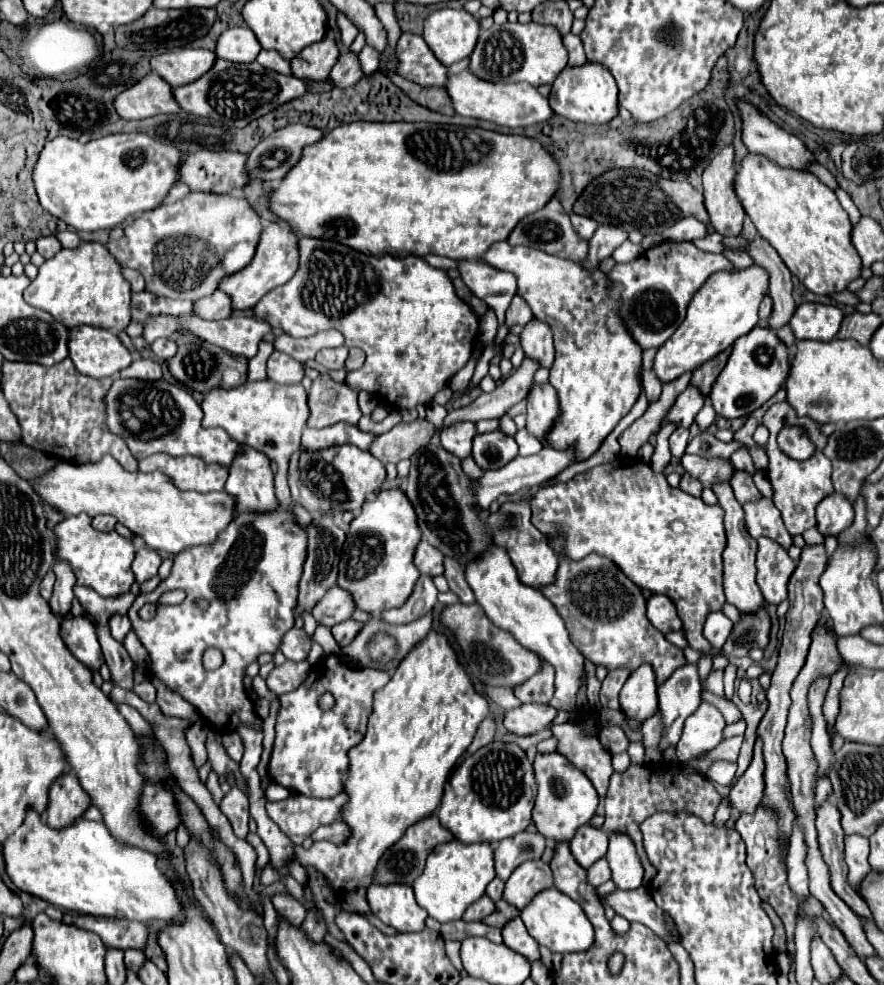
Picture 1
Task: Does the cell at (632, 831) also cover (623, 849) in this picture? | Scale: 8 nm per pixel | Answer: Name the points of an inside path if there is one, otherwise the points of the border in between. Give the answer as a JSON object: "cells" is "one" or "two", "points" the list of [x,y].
{"cells":"two","points":[[610,835],[625,834],[625,836],[628,836],[633,841],[633,844],[637,849],[638,857],[640,858],[640,863],[644,868],[643,886]]}

